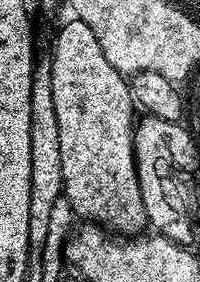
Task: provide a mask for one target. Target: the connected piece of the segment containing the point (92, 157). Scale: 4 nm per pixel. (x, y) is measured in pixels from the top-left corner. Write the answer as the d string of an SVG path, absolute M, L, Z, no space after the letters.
M71 17L69 21L59 28L58 35L54 38L54 50L52 49L52 101L56 104L56 121L60 124L60 160L64 163L64 198L67 203L70 201L71 208L80 217L86 218L82 220L87 223L97 224L118 236L138 236L147 229L148 225L140 184L137 183L137 168L134 163L133 138L136 103L130 94L130 83L119 70L112 68L112 64L108 64L104 51L100 49L100 44L96 41L95 34L92 33L92 28L88 28L88 24L84 24L76 17Z

